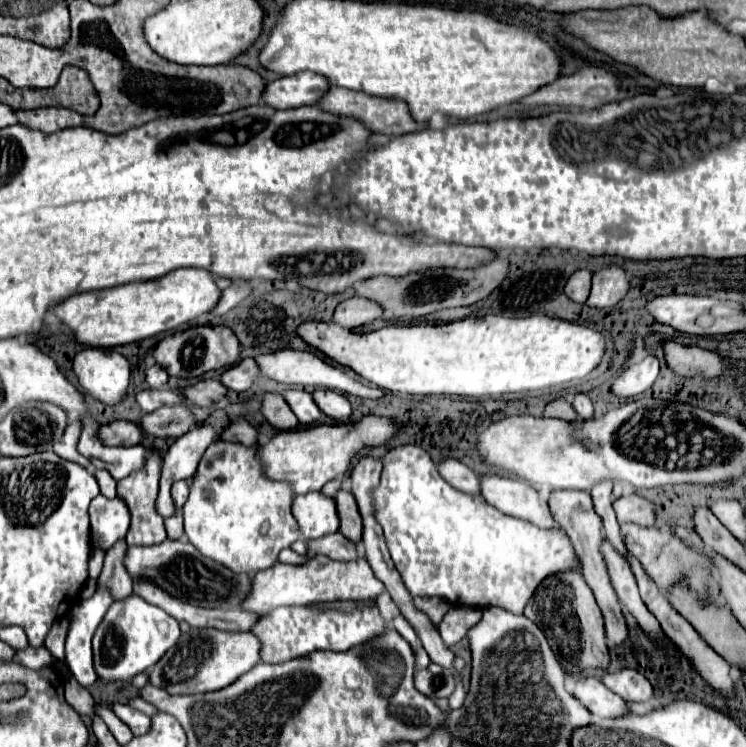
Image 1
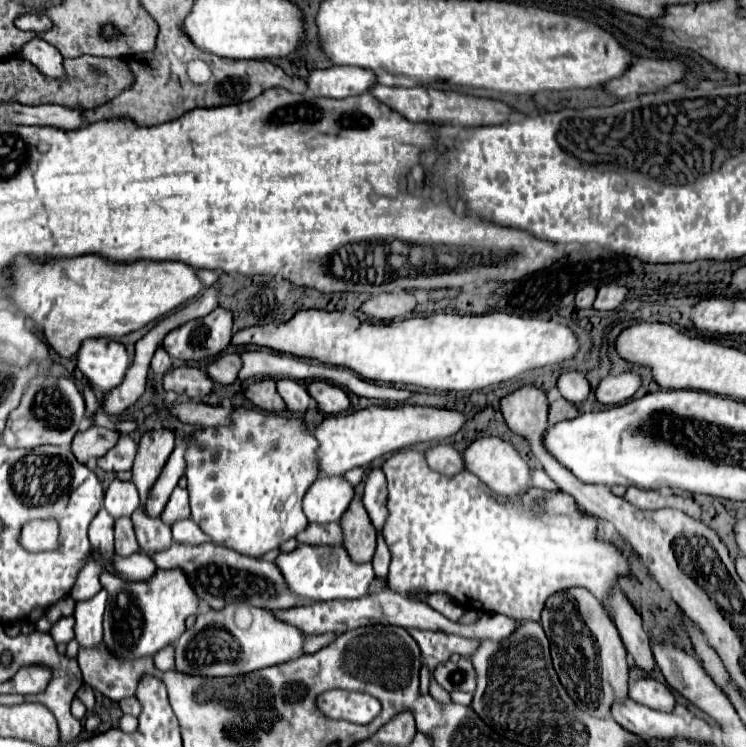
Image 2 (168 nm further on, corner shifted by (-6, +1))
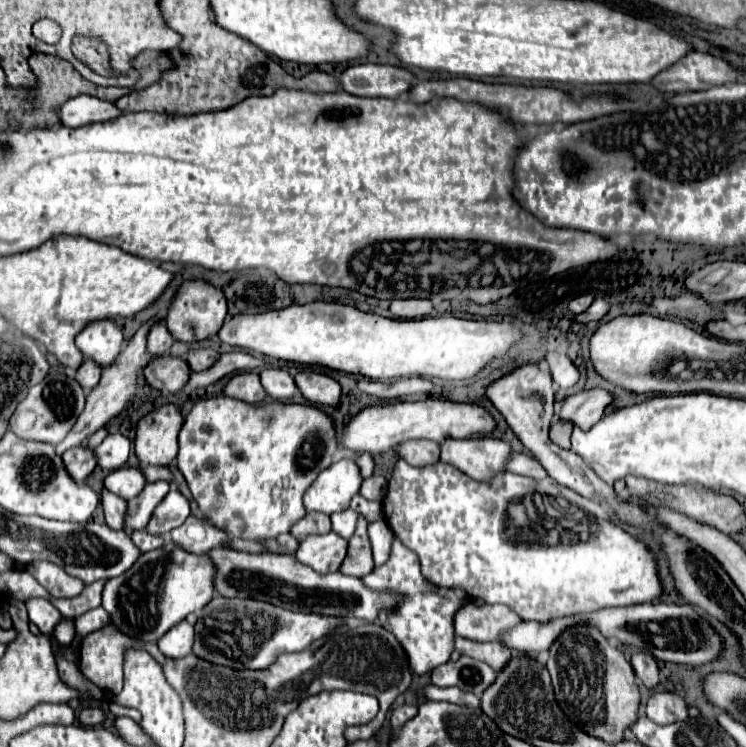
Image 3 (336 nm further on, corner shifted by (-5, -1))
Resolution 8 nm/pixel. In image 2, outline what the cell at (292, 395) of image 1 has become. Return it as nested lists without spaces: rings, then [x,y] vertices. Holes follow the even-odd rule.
[[[281,378],[281,380],[277,380],[277,392],[289,410],[305,412],[309,408],[311,396],[303,384],[299,384],[291,378]]]

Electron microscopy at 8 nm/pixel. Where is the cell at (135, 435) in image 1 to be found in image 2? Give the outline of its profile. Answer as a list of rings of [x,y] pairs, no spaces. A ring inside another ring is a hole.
[[[91,426],[87,430],[81,430],[73,444],[71,444],[71,452],[75,454],[75,458],[81,464],[87,464],[91,458],[101,458],[109,452],[109,448],[113,448],[119,440],[119,434],[111,428],[103,428],[103,426]]]

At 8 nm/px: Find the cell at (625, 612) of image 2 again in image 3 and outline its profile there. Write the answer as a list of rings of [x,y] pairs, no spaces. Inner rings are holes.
[[[634,652],[632,658],[630,658],[630,664],[632,664],[638,680],[644,686],[654,688],[660,682],[660,670],[658,670],[656,660],[654,660],[652,654],[648,654],[648,652]]]

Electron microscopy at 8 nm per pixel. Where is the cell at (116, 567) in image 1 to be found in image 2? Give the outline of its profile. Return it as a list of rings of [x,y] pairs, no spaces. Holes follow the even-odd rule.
[[[123,516],[123,520],[115,520],[115,550],[119,556],[131,556],[139,550],[131,518]]]

